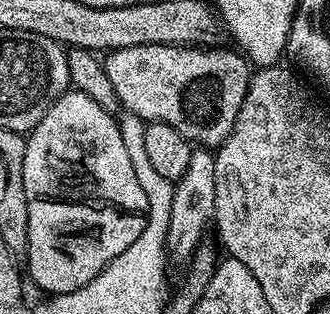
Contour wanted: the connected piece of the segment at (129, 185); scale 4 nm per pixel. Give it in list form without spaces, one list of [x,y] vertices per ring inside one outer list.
[[[70,89],[61,95],[47,109],[45,116],[35,125],[33,130],[28,132],[25,140],[25,156],[23,157],[23,189],[27,189],[27,237],[29,238],[29,275],[33,283],[41,291],[46,291],[46,296],[66,295],[83,285],[87,285],[98,273],[105,268],[127,245],[132,245],[139,238],[139,233],[149,220],[149,202],[147,193],[143,193],[143,185],[139,185],[139,177],[135,177],[135,169],[131,166],[131,153],[127,153],[127,145],[123,145],[123,137],[118,120],[103,105],[91,101],[87,93]]]

